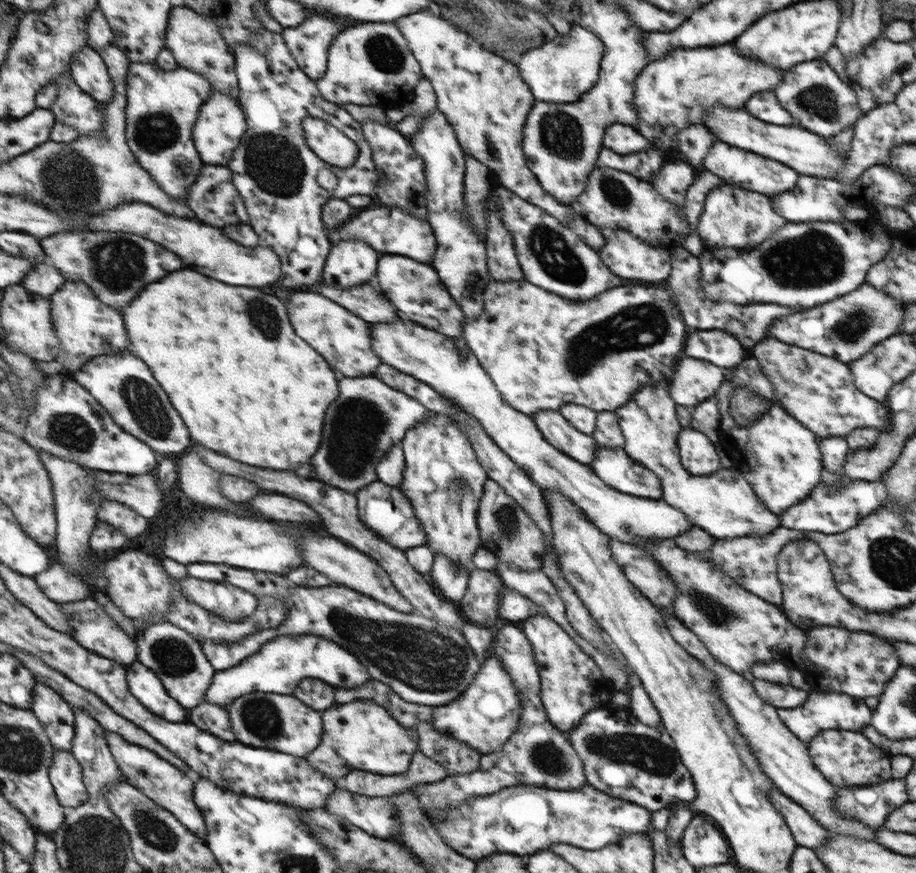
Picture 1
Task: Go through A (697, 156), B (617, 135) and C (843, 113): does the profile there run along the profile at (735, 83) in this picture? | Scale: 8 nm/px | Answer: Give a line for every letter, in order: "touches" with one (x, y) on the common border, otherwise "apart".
A: touches (682, 129)
B: touches (642, 136)
C: touches (779, 82)

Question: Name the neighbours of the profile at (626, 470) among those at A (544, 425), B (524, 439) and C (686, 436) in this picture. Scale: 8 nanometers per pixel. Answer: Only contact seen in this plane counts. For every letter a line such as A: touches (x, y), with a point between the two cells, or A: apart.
A: touches (594, 456)
B: touches (618, 490)
C: apart

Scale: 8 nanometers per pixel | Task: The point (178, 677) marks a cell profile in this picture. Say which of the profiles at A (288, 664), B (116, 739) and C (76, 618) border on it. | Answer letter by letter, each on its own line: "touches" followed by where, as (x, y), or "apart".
A: touches (210, 685)
B: apart
C: touches (138, 647)

